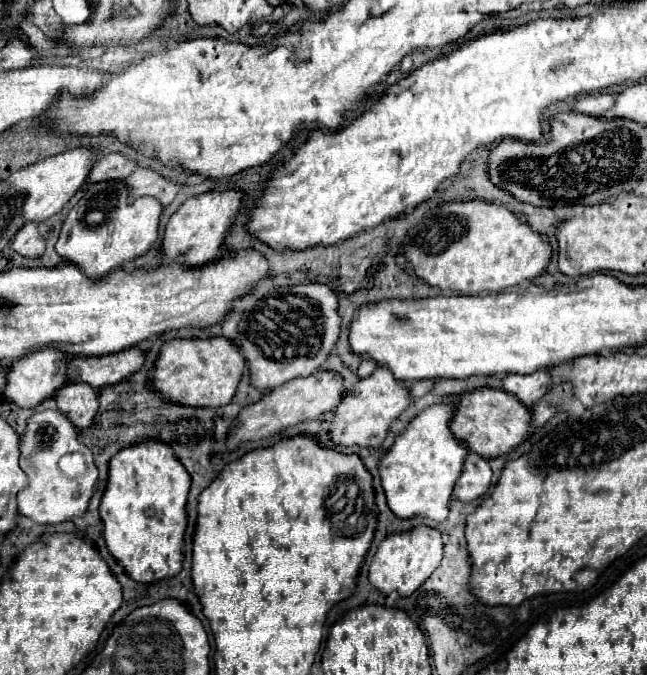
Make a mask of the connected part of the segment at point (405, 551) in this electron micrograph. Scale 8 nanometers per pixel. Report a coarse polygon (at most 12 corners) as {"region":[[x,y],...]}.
{"region":[[390,534],[370,564],[382,594],[416,592],[442,560],[442,534]]}

